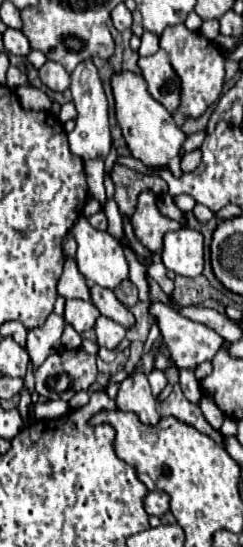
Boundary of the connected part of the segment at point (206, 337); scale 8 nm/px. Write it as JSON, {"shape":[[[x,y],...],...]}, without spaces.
{"shape":[[[151,301],[149,305],[149,313],[151,317],[157,321],[159,325],[159,331],[161,331],[161,337],[163,337],[163,343],[165,347],[169,349],[171,353],[171,359],[173,363],[179,367],[179,369],[189,369],[189,371],[195,371],[197,365],[201,365],[203,361],[211,361],[213,355],[223,347],[223,337],[219,337],[213,329],[205,327],[203,323],[197,323],[197,321],[191,321],[183,315],[179,315],[175,309],[171,309],[169,305],[161,303],[161,301]]]}

